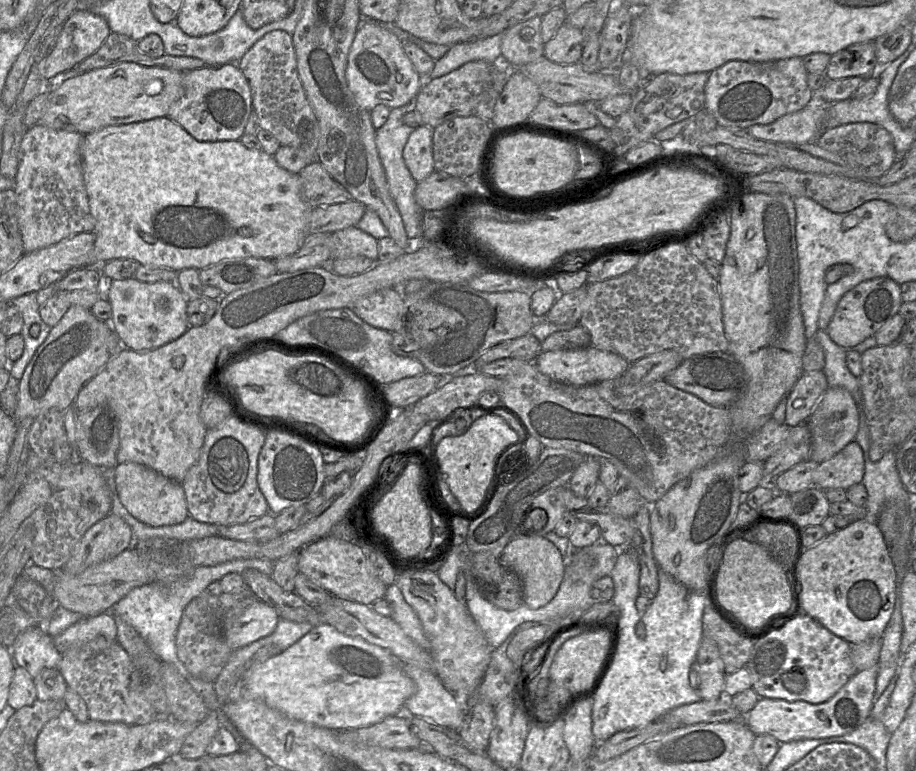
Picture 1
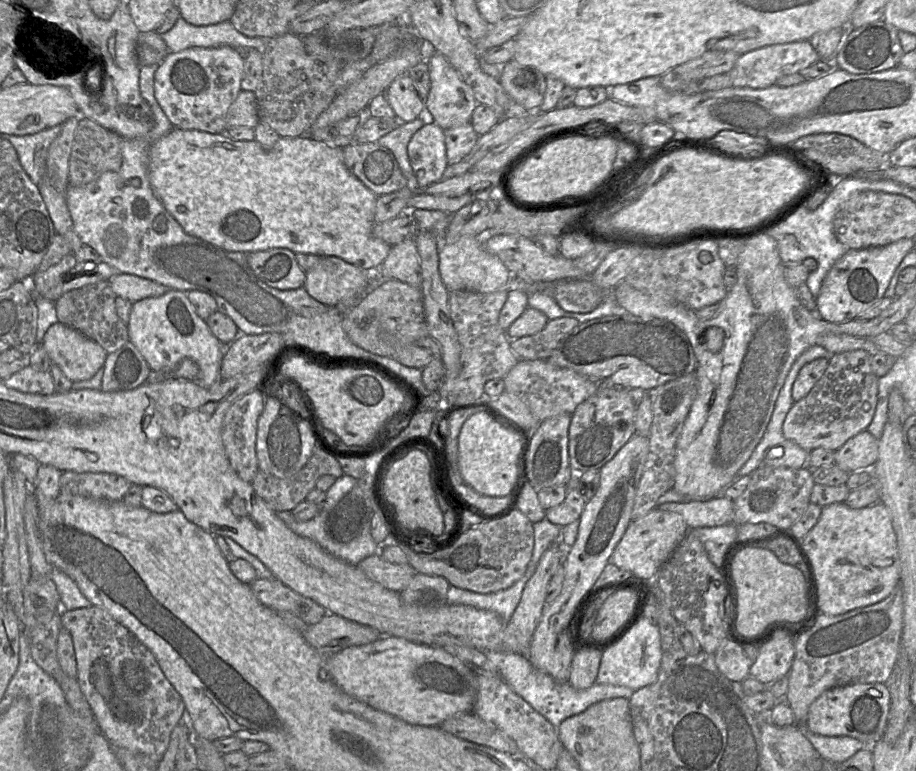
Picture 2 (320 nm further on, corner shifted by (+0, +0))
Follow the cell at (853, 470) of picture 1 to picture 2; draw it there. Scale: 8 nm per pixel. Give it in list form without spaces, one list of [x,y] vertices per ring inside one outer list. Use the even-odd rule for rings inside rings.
[[[863,430],[835,451],[835,464],[847,473],[870,470],[878,459],[879,440]]]

